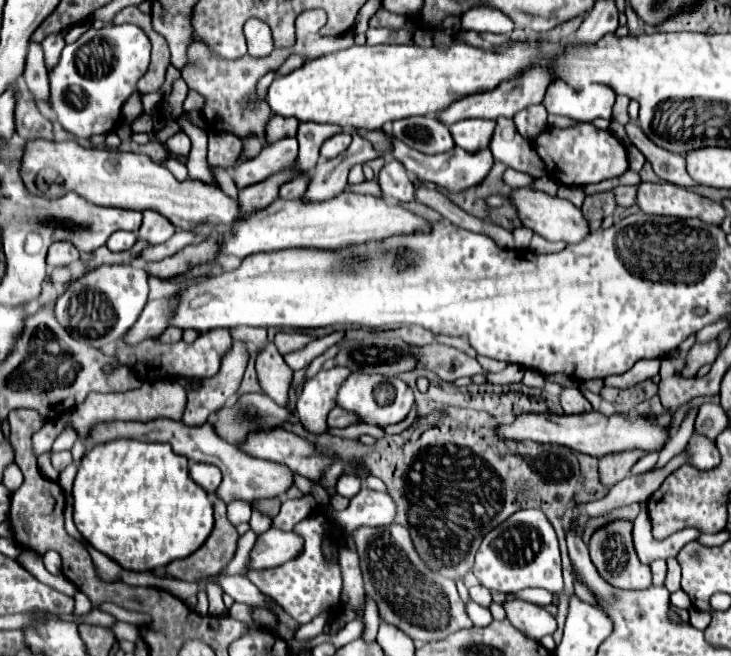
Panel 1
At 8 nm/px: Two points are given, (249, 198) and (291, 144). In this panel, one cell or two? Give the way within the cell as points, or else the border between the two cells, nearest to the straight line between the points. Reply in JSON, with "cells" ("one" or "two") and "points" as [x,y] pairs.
{"cells":"two","points":[[240,189],[252,186],[252,184],[259,184],[260,182],[263,182],[266,178],[274,176],[274,174],[279,174],[283,171],[294,171]]}

